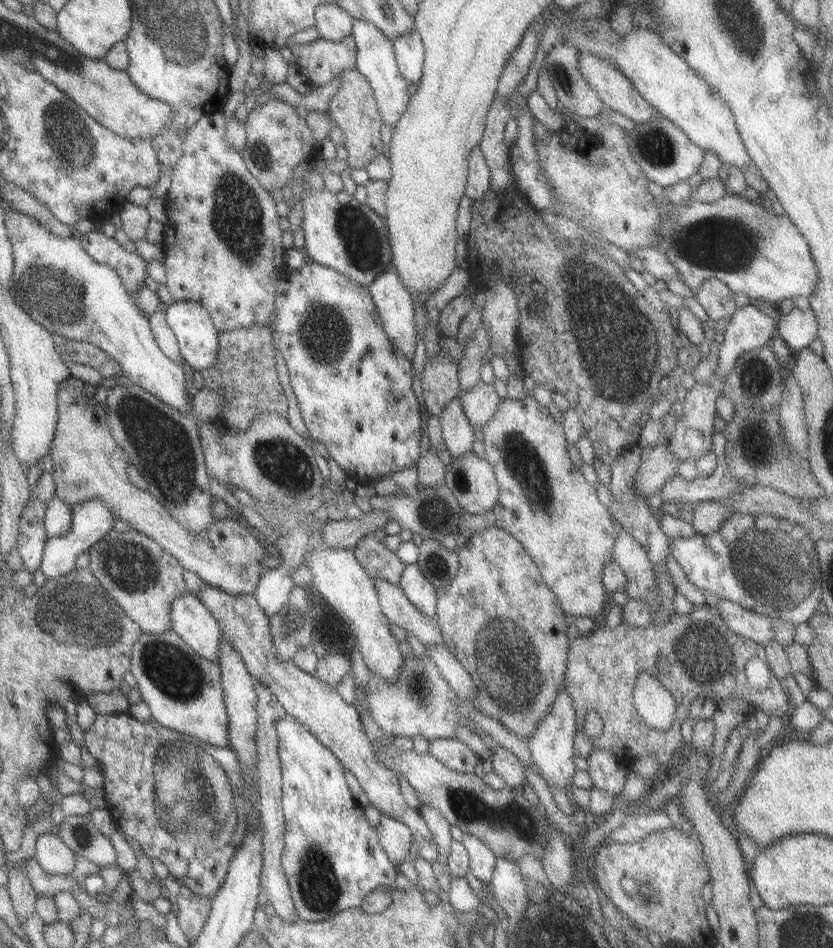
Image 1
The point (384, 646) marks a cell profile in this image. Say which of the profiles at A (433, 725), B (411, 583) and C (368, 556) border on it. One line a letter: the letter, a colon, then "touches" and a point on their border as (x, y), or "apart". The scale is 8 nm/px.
A: touches (384, 680)
B: apart
C: touches (360, 564)

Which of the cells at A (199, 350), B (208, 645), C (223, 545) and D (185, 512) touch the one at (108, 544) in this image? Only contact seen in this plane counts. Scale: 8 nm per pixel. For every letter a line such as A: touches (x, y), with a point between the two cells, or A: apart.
A: apart
B: touches (169, 608)
C: touches (158, 545)
D: apart

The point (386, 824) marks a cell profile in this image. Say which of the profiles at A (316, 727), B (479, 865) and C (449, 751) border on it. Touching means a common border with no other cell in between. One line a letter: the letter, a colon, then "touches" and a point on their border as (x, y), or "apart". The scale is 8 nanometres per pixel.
A: touches (400, 823)
B: apart
C: apart

